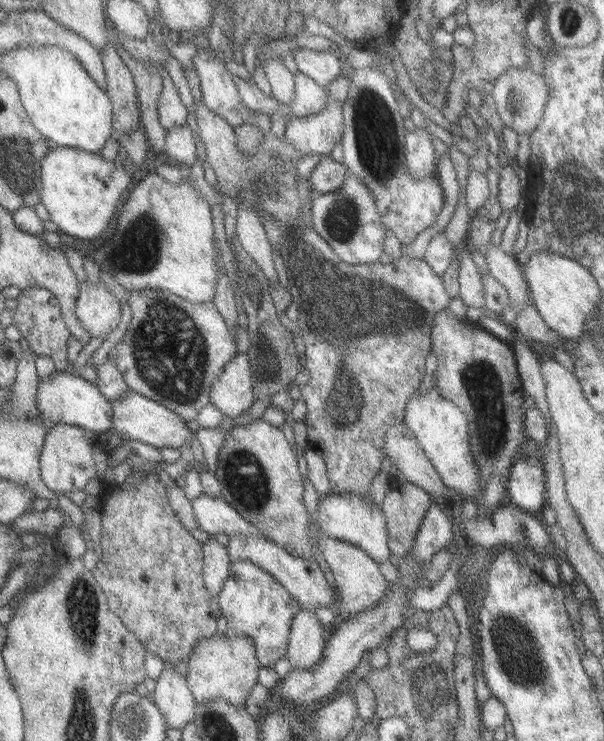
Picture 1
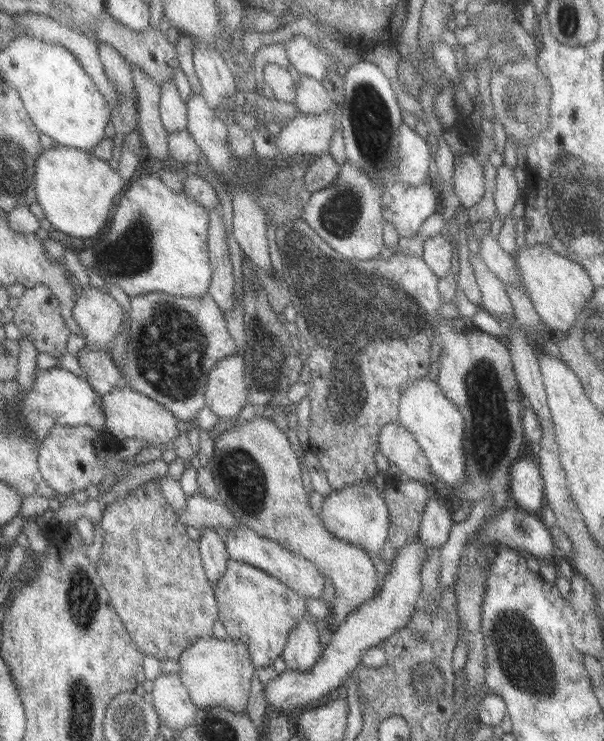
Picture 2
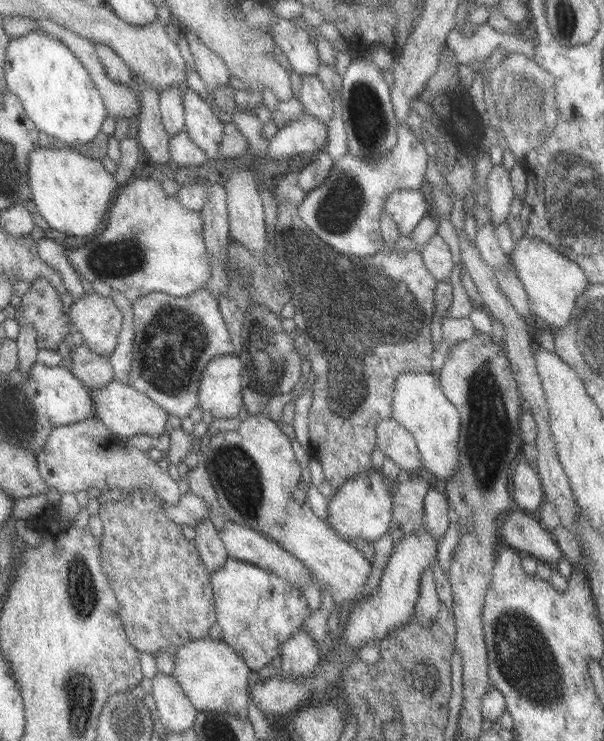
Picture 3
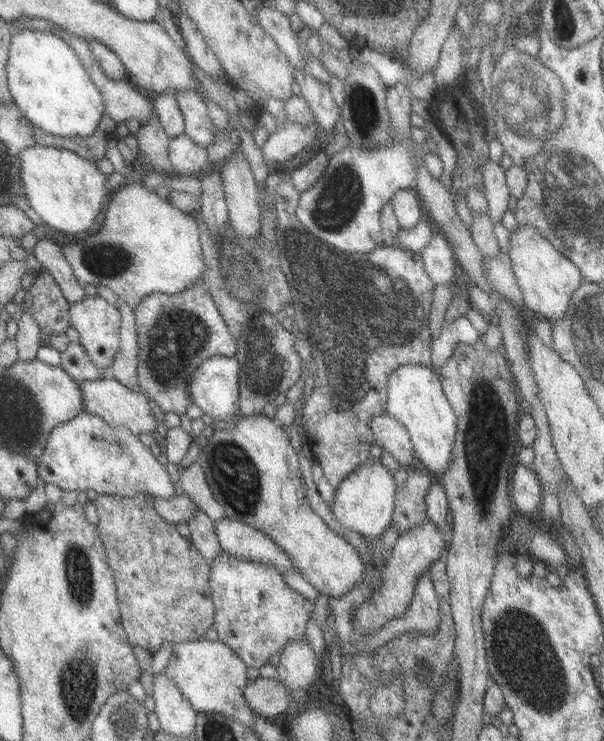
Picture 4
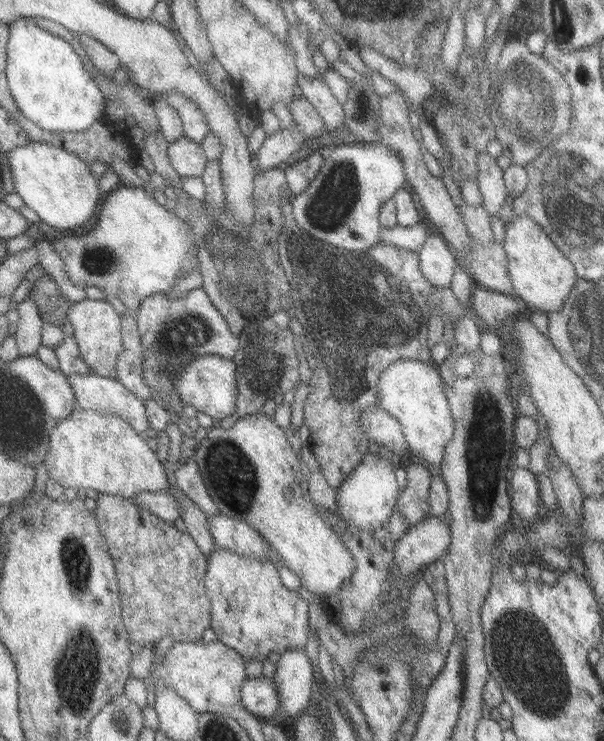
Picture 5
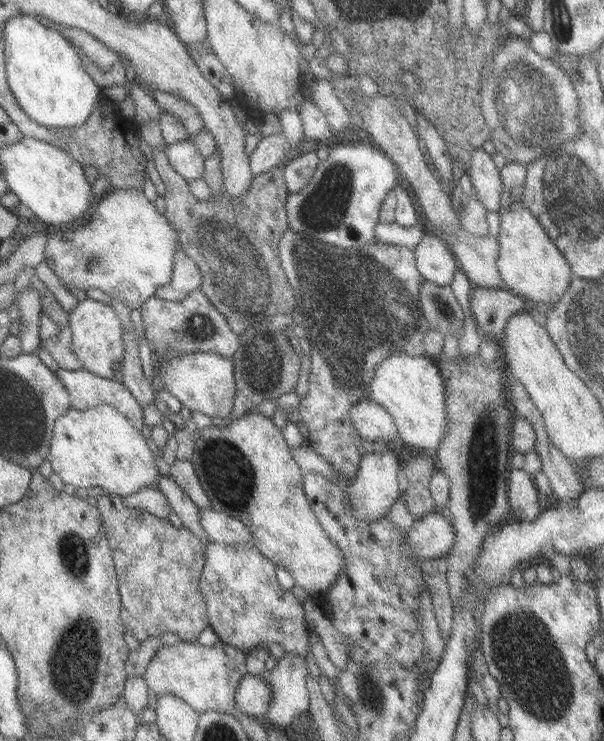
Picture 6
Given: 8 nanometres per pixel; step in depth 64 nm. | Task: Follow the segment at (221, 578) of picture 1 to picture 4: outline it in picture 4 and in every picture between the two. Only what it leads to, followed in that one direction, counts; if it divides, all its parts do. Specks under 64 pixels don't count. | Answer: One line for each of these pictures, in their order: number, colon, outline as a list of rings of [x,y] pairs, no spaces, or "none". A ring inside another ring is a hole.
2: [[[201,528],[201,538],[197,542],[199,542],[199,554],[201,554],[205,578],[211,582],[211,586],[215,586],[219,578],[223,576],[229,562],[225,544],[211,528]]]
3: [[[201,520],[195,528],[195,548],[199,552],[199,558],[203,560],[205,568],[211,572],[219,570],[219,566],[223,566],[223,562],[227,560],[225,556],[225,546],[221,542],[219,532],[213,528],[211,520]]]
4: [[[197,510],[195,516],[185,524],[189,526],[189,532],[191,532],[189,542],[195,546],[195,550],[201,554],[201,558],[207,564],[213,562],[223,552],[223,548],[219,546],[219,538],[215,536],[215,526],[213,526],[211,518]]]

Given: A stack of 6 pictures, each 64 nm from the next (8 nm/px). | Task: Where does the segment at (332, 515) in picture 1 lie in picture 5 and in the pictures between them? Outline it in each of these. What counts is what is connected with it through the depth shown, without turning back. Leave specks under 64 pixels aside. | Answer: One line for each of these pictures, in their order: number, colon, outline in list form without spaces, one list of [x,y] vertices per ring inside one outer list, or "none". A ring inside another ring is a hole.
2: [[[369,480],[363,486],[351,486],[339,492],[329,494],[323,504],[321,504],[321,512],[317,516],[325,530],[329,534],[333,534],[337,540],[347,542],[351,546],[357,546],[369,554],[375,554],[381,558],[381,548],[387,542],[389,534],[389,516],[387,516],[387,508],[383,504],[383,496],[375,492],[373,488],[373,480]]]
3: [[[371,468],[371,472],[351,478],[335,490],[335,494],[329,498],[329,504],[327,504],[327,524],[335,530],[339,538],[343,538],[353,546],[357,540],[373,544],[383,534],[389,532],[393,500],[389,498],[389,490],[383,480],[385,480],[383,472]]]
4: [[[369,458],[363,466],[357,466],[357,470],[337,486],[331,502],[333,518],[339,526],[343,526],[343,530],[357,532],[363,538],[381,536],[391,526],[395,508],[395,490],[397,486],[393,484],[393,474],[387,472],[387,468],[381,466],[381,462]]]
5: [[[367,454],[337,490],[337,512],[341,520],[355,526],[357,530],[367,532],[387,526],[389,516],[395,510],[397,496],[401,494],[395,482],[395,468],[397,466],[391,466],[391,462],[379,458],[379,454]]]

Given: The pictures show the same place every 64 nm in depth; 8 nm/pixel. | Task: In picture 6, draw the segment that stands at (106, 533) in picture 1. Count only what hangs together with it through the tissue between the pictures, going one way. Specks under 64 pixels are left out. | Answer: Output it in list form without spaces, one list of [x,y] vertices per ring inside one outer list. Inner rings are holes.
[[[97,496],[95,500],[97,500],[101,528],[107,536],[115,564],[117,588],[121,596],[119,616],[125,626],[125,632],[131,634],[139,644],[151,636],[159,640],[159,636],[163,636],[165,632],[173,632],[175,636],[179,636],[179,640],[189,644],[197,642],[201,630],[209,626],[205,614],[205,598],[201,596],[199,590],[199,580],[205,566],[205,546],[187,528],[183,526],[175,528],[171,526],[169,520],[161,520],[149,512],[139,512],[135,508],[129,508],[117,496]]]

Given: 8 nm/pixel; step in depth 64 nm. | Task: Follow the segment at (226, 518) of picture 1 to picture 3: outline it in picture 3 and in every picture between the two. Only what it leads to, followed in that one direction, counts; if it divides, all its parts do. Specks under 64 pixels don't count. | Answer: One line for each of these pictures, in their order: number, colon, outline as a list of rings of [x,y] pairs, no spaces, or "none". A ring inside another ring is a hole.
2: [[[193,494],[187,496],[185,500],[185,508],[181,512],[175,512],[179,522],[185,524],[185,528],[193,526],[193,528],[237,528],[239,520],[233,516],[233,512],[229,508],[225,508],[223,502],[219,500],[209,500],[205,496]]]
3: [[[181,494],[177,504],[163,504],[165,514],[171,518],[171,522],[179,526],[197,526],[201,520],[209,520],[211,512],[209,506],[197,498],[195,494]]]

